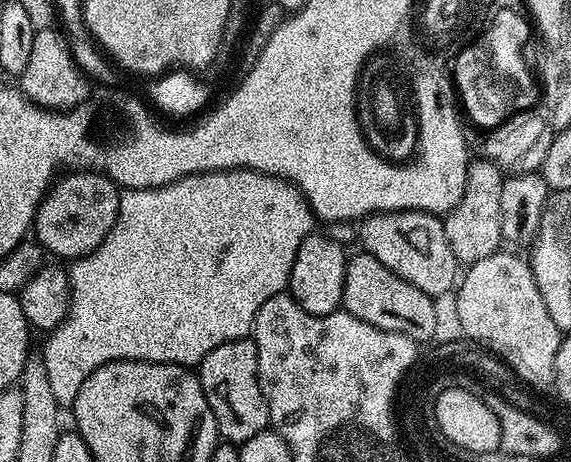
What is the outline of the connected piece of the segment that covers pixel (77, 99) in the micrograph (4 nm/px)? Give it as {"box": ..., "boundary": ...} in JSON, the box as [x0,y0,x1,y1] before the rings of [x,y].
{"box":[20,27,91,110],"boundary":[[[53,27],[35,31],[32,54],[28,57],[28,66],[24,66],[20,77],[20,91],[27,100],[31,100],[39,108],[69,110],[87,100],[91,95],[89,88],[91,85],[83,70],[79,68],[63,33],[54,31]]]}

